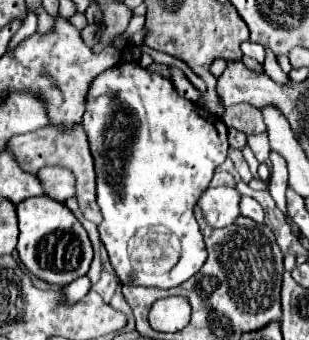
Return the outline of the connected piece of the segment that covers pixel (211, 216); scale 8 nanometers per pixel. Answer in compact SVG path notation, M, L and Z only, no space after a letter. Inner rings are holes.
M219 186L219 188L207 188L197 206L203 212L203 218L213 228L229 226L239 216L239 198L241 194L235 188Z

